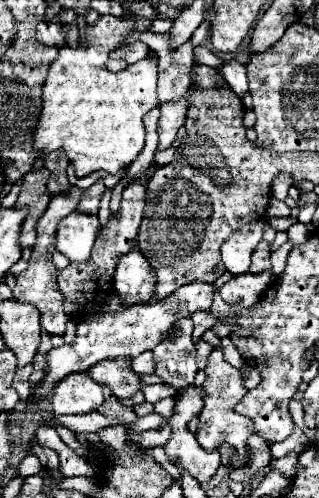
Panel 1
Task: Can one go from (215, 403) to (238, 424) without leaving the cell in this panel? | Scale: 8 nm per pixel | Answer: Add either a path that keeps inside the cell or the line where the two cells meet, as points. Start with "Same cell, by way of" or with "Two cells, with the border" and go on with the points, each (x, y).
Same cell, by way of (226, 416)

